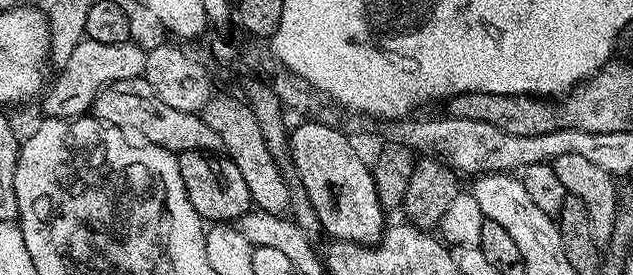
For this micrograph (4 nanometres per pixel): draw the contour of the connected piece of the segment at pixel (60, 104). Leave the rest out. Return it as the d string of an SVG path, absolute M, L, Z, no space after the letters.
M83 38L76 46L76 50L72 50L72 58L68 58L68 66L64 66L57 73L58 77L53 77L52 83L45 89L44 95L41 97L40 105L47 117L54 117L58 120L76 120L78 117L85 117L87 113L93 109L94 100L98 96L98 91L106 87L112 82L120 82L128 78L136 78L142 76L146 70L146 54L147 49L141 48L137 42L128 44L109 44L108 42L96 42L89 38Z

